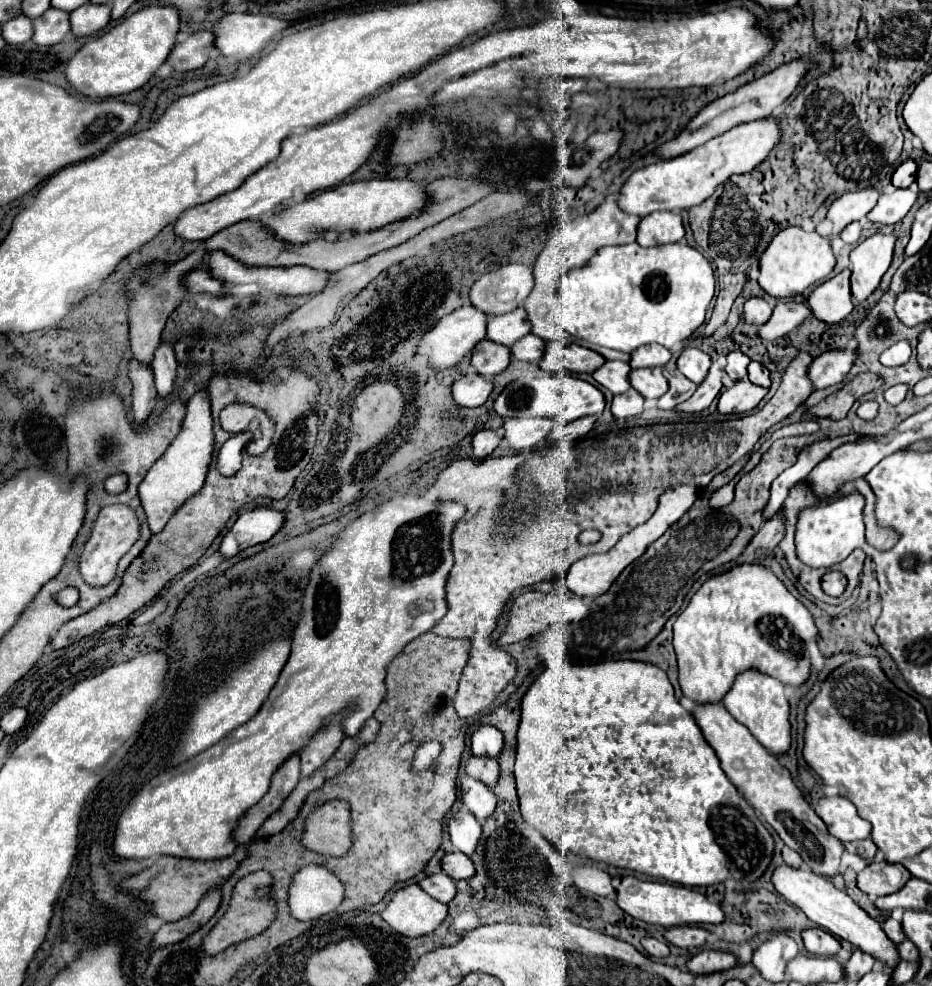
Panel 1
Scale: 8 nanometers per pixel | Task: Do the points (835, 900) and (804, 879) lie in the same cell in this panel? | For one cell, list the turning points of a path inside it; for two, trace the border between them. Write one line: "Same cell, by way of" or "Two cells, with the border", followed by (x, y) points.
Same cell, by way of (817, 897)

